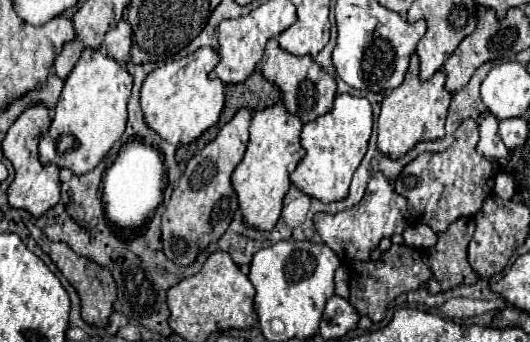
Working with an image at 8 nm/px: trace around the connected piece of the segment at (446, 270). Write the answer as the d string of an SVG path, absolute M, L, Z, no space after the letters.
M459 218L445 232L441 232L439 242L425 252L427 266L433 272L433 278L427 282L431 294L447 292L461 286L465 280L467 286L477 282L477 274L467 262L467 246L473 230L473 218Z

